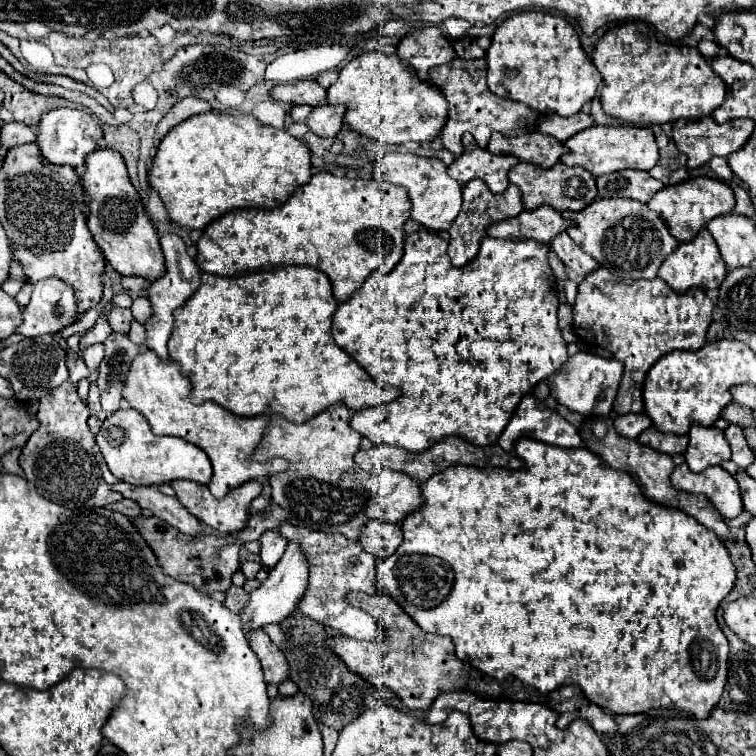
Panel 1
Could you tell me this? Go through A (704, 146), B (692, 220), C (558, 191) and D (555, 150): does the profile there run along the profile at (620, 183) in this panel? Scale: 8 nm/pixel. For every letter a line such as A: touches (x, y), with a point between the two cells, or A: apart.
A: apart
B: touches (654, 194)
C: touches (596, 186)
D: apart

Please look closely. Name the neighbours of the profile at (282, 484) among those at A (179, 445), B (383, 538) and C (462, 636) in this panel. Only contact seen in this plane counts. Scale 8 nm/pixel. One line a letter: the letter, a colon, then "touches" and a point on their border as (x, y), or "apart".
A: apart
B: touches (373, 519)
C: touches (419, 507)

